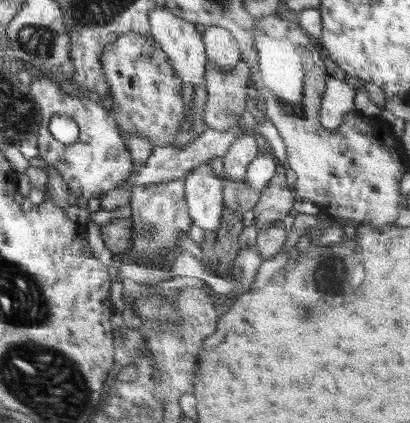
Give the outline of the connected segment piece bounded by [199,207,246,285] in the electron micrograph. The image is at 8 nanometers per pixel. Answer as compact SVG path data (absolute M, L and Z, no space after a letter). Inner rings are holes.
M224 207L220 226L216 230L205 230L202 239L202 265L216 276L221 276L235 285L239 279L232 276L232 262L238 257L242 249L239 237L246 228L242 223L242 213L238 210Z

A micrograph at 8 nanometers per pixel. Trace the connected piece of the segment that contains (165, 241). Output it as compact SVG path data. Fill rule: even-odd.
M183 178L133 188L130 206L132 221L130 250L136 252L135 264L165 271L172 270L172 265L182 250L174 248L174 258L166 258L166 251L176 243L178 237L189 235L192 224L190 208L187 206L186 183Z

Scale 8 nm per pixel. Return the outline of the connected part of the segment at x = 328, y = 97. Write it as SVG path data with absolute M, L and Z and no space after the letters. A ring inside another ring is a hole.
M328 78L322 98L322 126L327 130L337 132L346 124L346 115L355 110L355 88L345 81Z

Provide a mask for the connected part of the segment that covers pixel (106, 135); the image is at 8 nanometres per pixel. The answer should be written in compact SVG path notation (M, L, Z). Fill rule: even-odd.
M34 77L29 87L31 96L40 104L41 124L35 132L39 148L39 158L52 164L68 187L77 197L98 199L110 190L118 189L120 184L129 178L132 170L132 152L126 148L120 126L112 114L92 100L82 100L60 90L58 79ZM57 115L70 116L79 127L79 137L72 144L58 142L48 129L50 120Z

